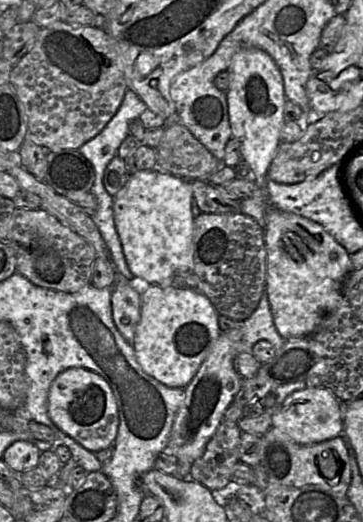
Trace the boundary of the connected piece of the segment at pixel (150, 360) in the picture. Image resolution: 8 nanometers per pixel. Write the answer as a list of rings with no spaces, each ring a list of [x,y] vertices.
[[[150,285],[140,295],[140,320],[132,343],[143,371],[167,387],[185,388],[220,334],[218,316],[202,293]]]

